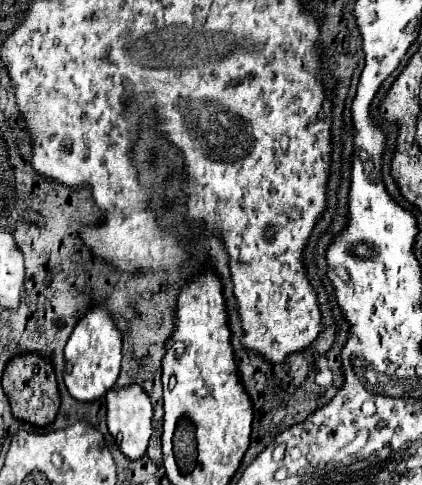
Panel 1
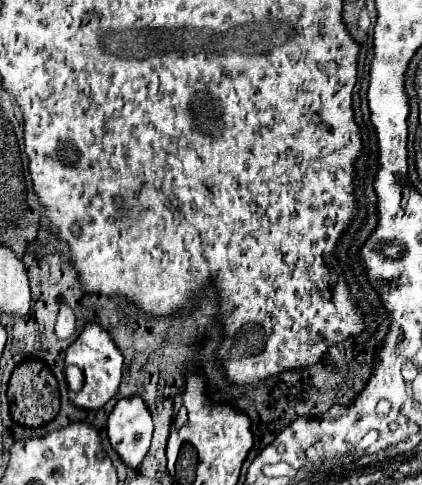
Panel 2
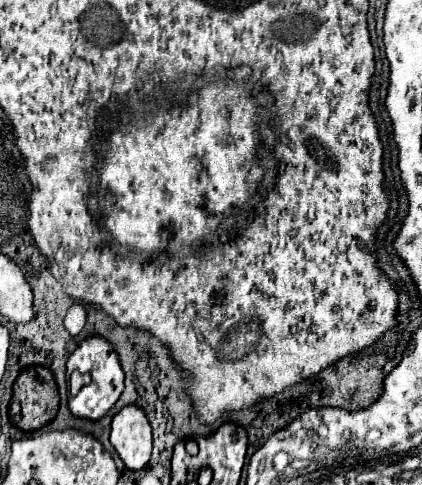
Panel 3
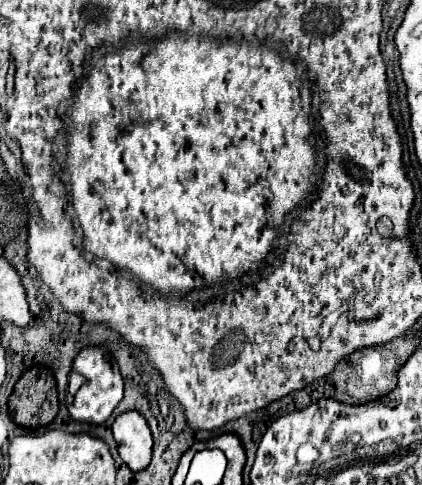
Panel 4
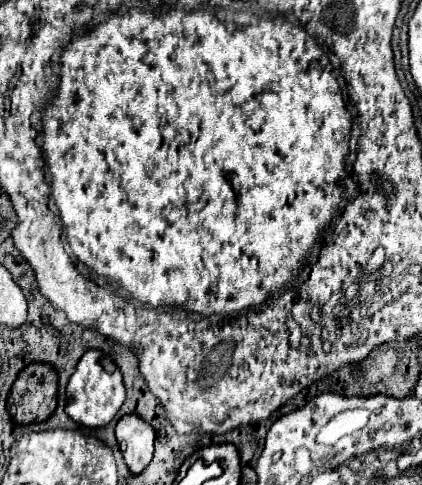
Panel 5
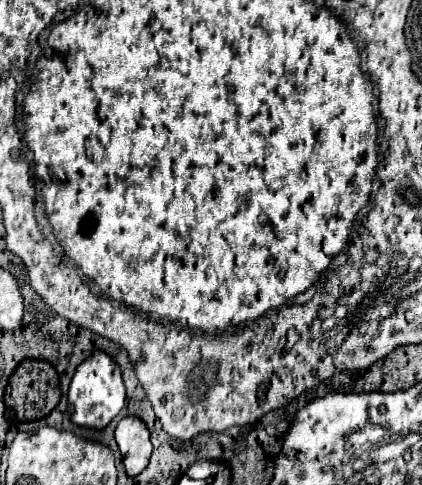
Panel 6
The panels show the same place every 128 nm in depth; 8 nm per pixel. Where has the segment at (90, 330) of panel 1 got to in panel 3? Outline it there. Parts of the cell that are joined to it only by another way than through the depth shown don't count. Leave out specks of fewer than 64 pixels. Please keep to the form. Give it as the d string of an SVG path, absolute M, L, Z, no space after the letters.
M92 336L86 338L84 342L78 344L78 348L72 352L72 356L68 358L68 374L78 370L82 374L90 374L90 384L86 384L70 402L68 408L76 418L88 418L88 420L100 420L106 416L106 412L116 404L116 400L120 398L122 390L124 390L124 372L120 368L118 362L118 354L112 350L112 346L100 338L100 336Z

